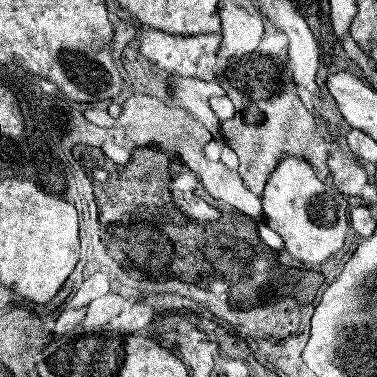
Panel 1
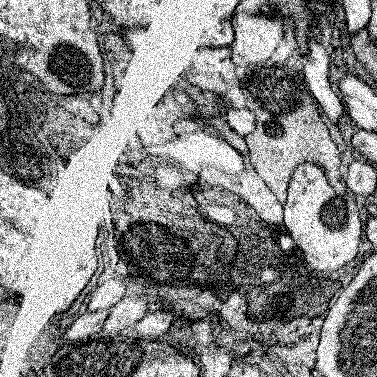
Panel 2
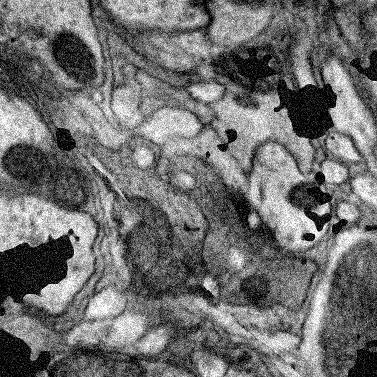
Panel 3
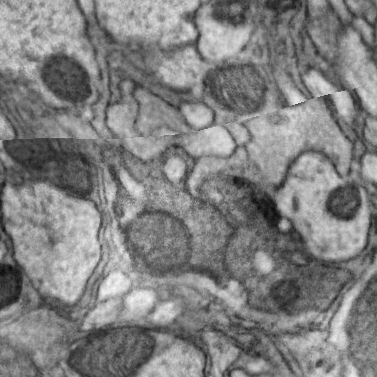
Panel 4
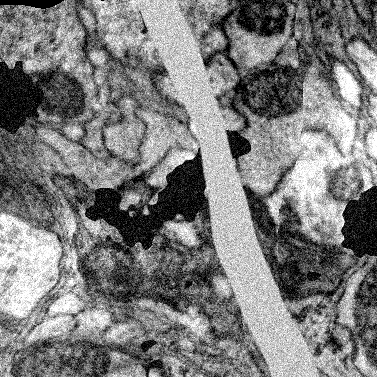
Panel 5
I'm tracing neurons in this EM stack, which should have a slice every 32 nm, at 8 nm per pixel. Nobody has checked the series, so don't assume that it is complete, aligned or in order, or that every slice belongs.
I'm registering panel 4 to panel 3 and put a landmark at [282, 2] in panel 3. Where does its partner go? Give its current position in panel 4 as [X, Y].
[260, 18]

